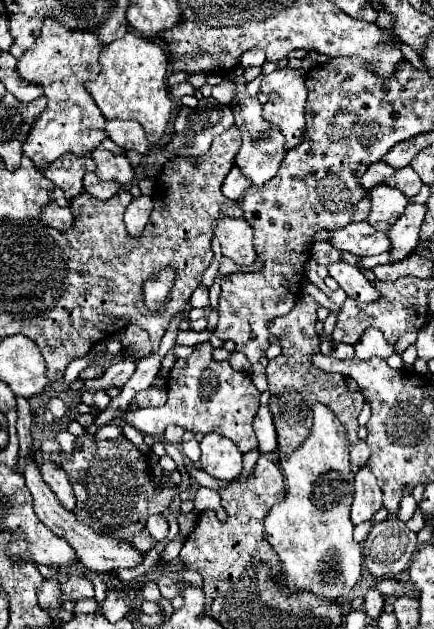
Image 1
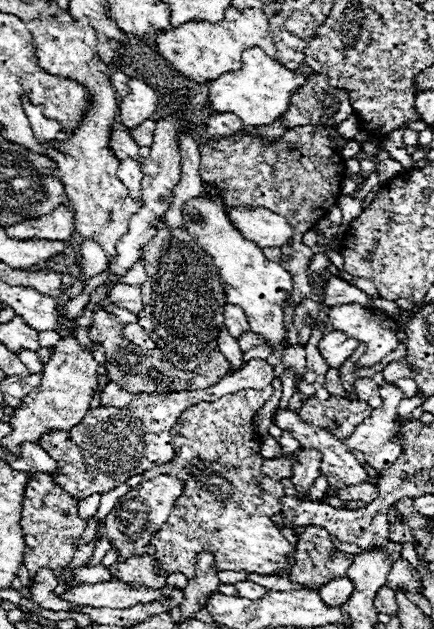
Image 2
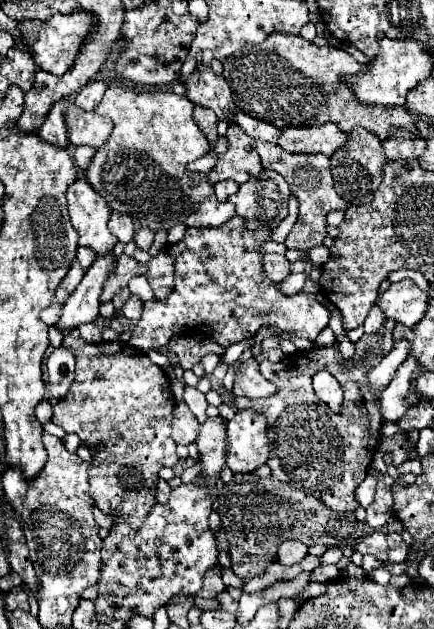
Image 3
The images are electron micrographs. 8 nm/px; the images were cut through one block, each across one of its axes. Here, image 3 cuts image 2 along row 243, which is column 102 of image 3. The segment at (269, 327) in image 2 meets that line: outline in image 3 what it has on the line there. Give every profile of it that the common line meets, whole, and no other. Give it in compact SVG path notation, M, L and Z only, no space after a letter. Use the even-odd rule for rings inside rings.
M78 178L66 190L68 214L72 226L80 234L80 246L88 246L98 254L106 254L114 248L118 238L110 234L106 222L110 216L108 202L88 184L86 178Z

